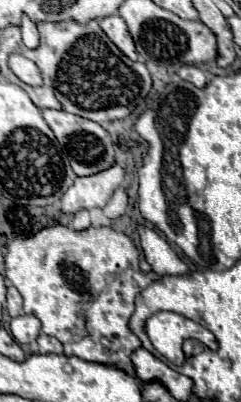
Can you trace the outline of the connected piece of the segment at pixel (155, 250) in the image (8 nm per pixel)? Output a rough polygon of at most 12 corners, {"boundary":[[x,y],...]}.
{"boundary":[[139,226],[141,248],[153,272],[187,274],[189,268],[153,230]]}

